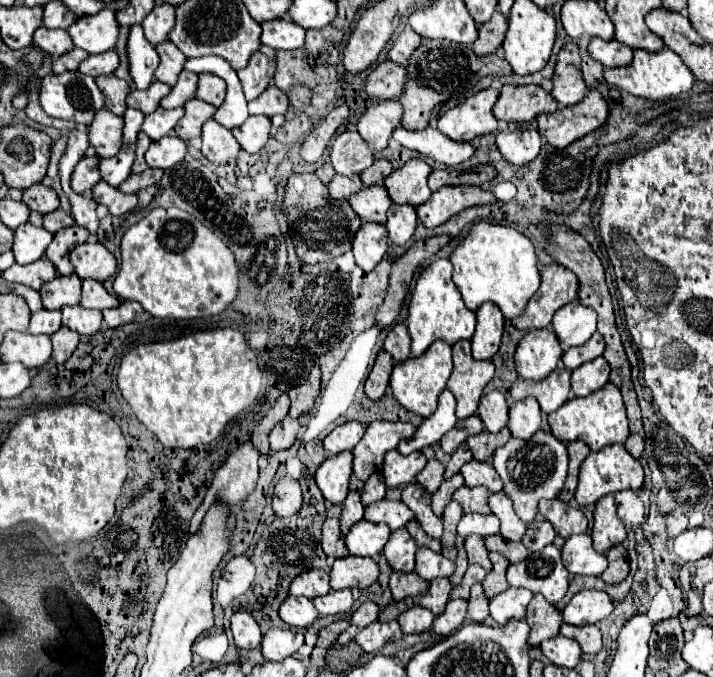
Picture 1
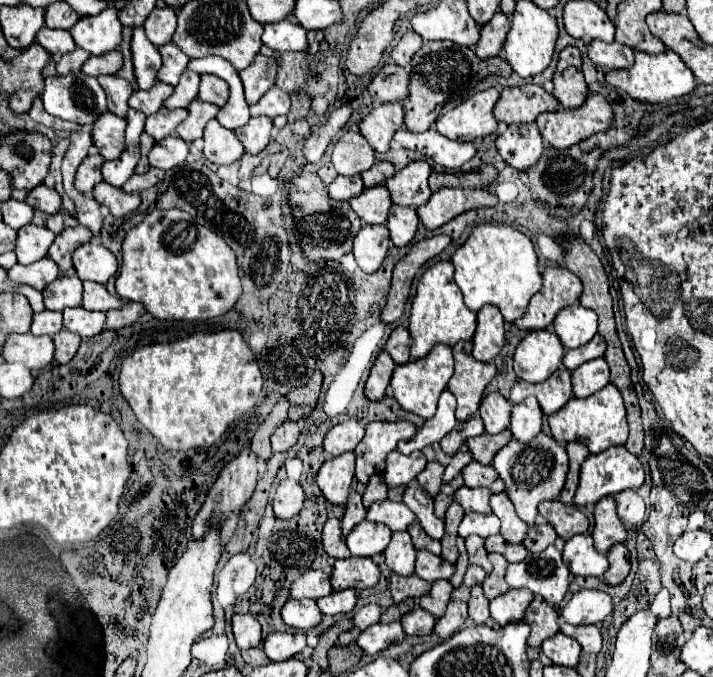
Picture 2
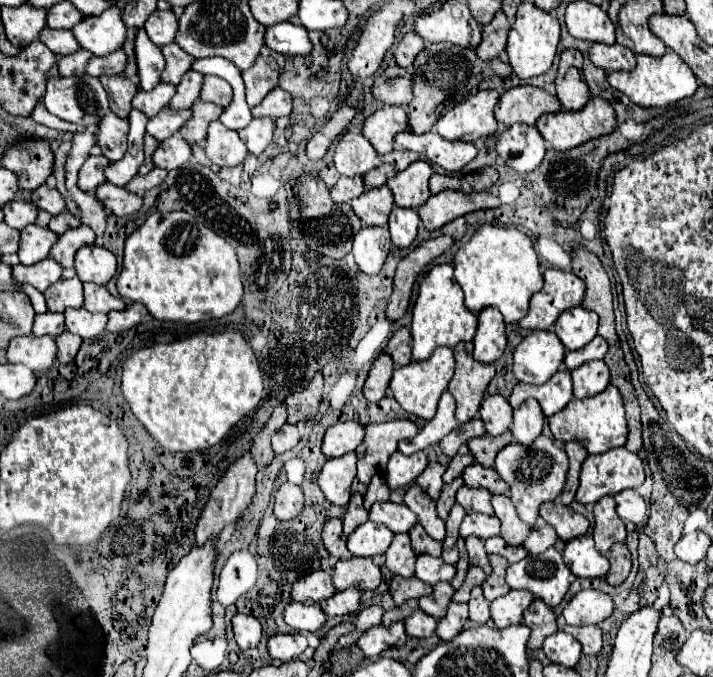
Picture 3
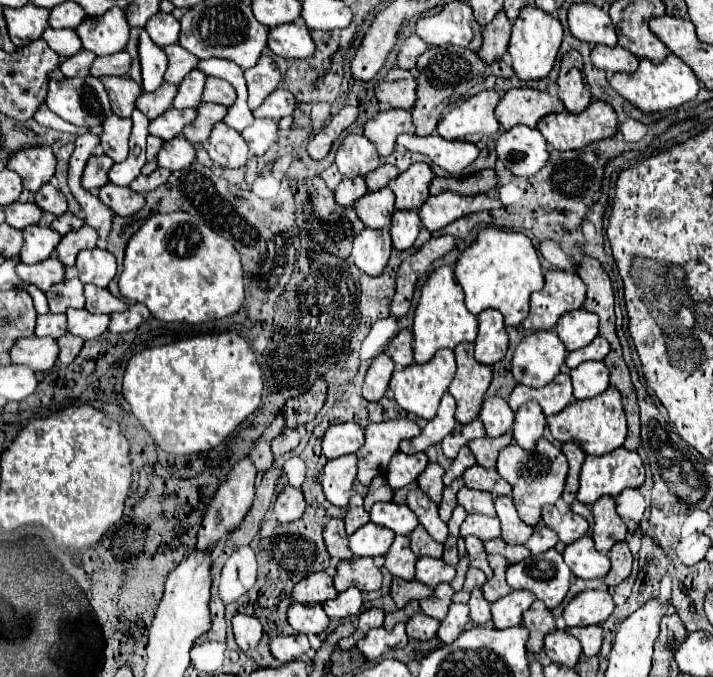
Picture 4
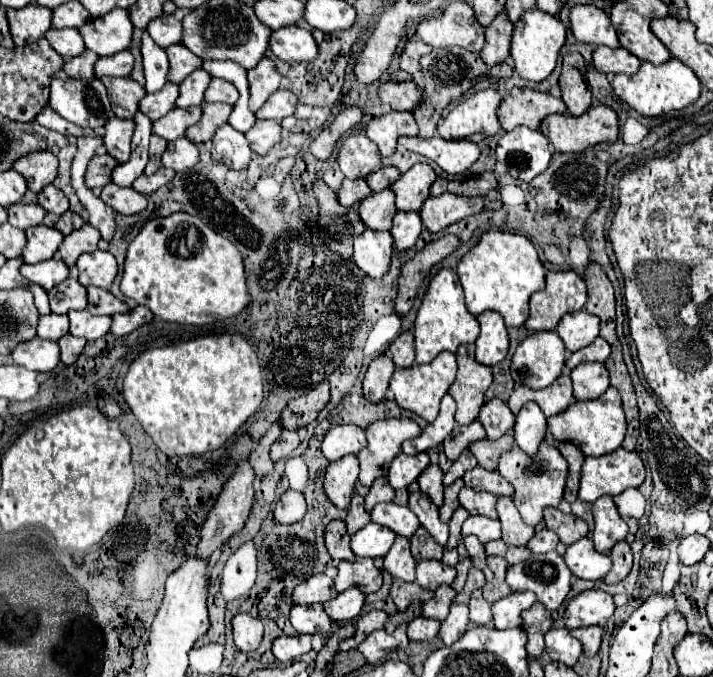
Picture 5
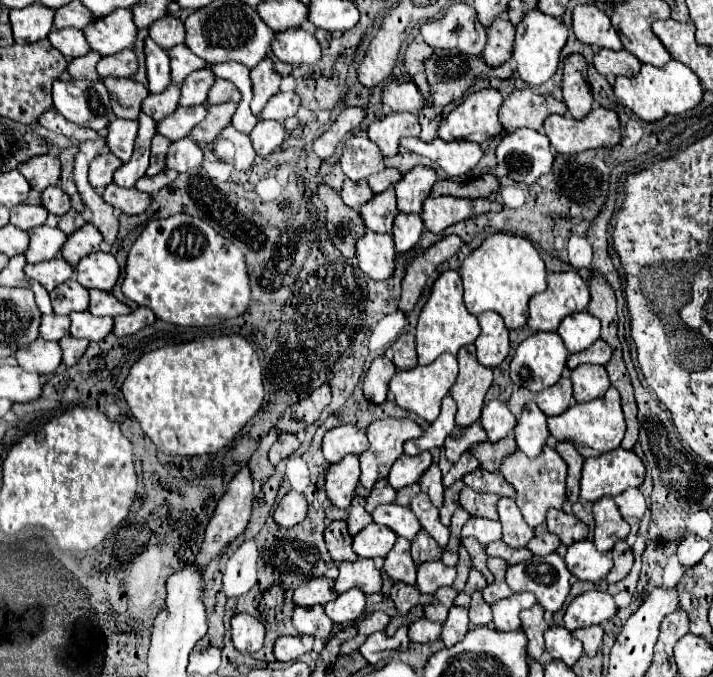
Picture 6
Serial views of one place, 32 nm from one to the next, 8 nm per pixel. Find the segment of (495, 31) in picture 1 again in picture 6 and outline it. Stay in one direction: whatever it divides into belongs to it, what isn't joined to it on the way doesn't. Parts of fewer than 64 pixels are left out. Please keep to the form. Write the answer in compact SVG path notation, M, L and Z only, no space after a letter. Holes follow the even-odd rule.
M498 16L486 32L488 32L488 44L482 56L490 68L498 68L500 64L512 58L512 44L516 30L506 16Z

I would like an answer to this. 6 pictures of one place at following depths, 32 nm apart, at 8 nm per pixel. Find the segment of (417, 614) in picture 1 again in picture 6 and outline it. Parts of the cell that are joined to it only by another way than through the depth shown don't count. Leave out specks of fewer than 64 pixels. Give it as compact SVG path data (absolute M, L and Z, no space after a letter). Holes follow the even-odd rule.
M426 618L414 622L410 628L408 628L408 636L412 642L418 642L418 644L426 644L426 642L434 642L440 638L440 632L442 632L442 624L440 622L430 622Z

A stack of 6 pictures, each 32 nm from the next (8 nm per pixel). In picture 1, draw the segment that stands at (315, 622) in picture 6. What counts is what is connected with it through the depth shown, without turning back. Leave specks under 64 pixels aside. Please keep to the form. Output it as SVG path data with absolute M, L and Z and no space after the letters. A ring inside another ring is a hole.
M288 596L288 600L284 600L284 604L280 606L280 618L292 626L292 628L310 628L320 614L316 612L316 606L308 600L308 598L294 598Z

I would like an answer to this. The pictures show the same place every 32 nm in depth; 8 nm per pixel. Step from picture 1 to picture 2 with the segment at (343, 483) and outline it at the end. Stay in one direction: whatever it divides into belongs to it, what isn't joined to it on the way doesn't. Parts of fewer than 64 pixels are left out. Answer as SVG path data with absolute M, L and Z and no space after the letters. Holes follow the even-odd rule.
M344 452L342 456L330 458L322 464L316 482L324 494L324 498L332 504L344 506L350 494L350 484L354 480L354 452Z

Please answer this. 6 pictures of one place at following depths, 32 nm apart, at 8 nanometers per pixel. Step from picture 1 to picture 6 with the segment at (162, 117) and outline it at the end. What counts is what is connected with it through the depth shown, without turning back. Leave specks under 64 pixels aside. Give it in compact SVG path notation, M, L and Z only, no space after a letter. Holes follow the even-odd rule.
M198 104L192 108L178 108L172 116L158 122L158 134L166 136L170 140L186 138L188 132L192 132L192 128L196 124L200 124L200 120L204 120L206 114L208 114L206 104Z

